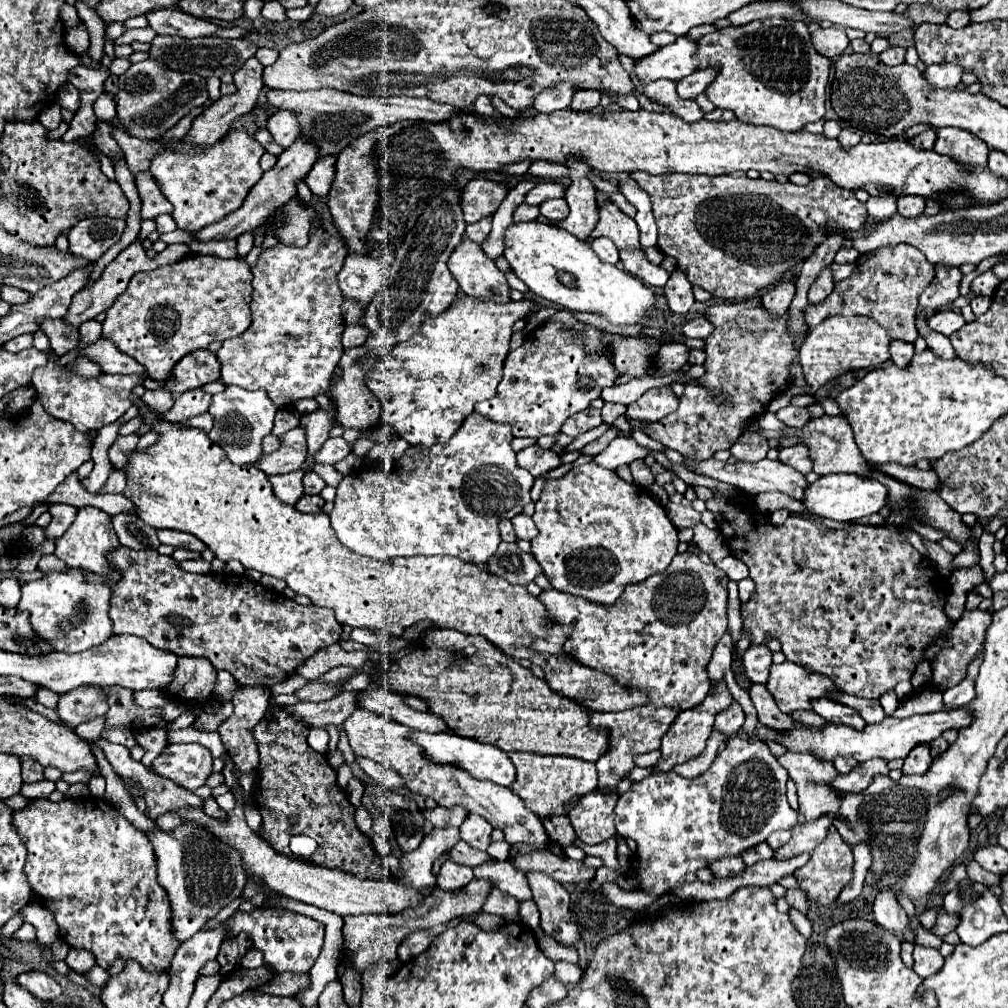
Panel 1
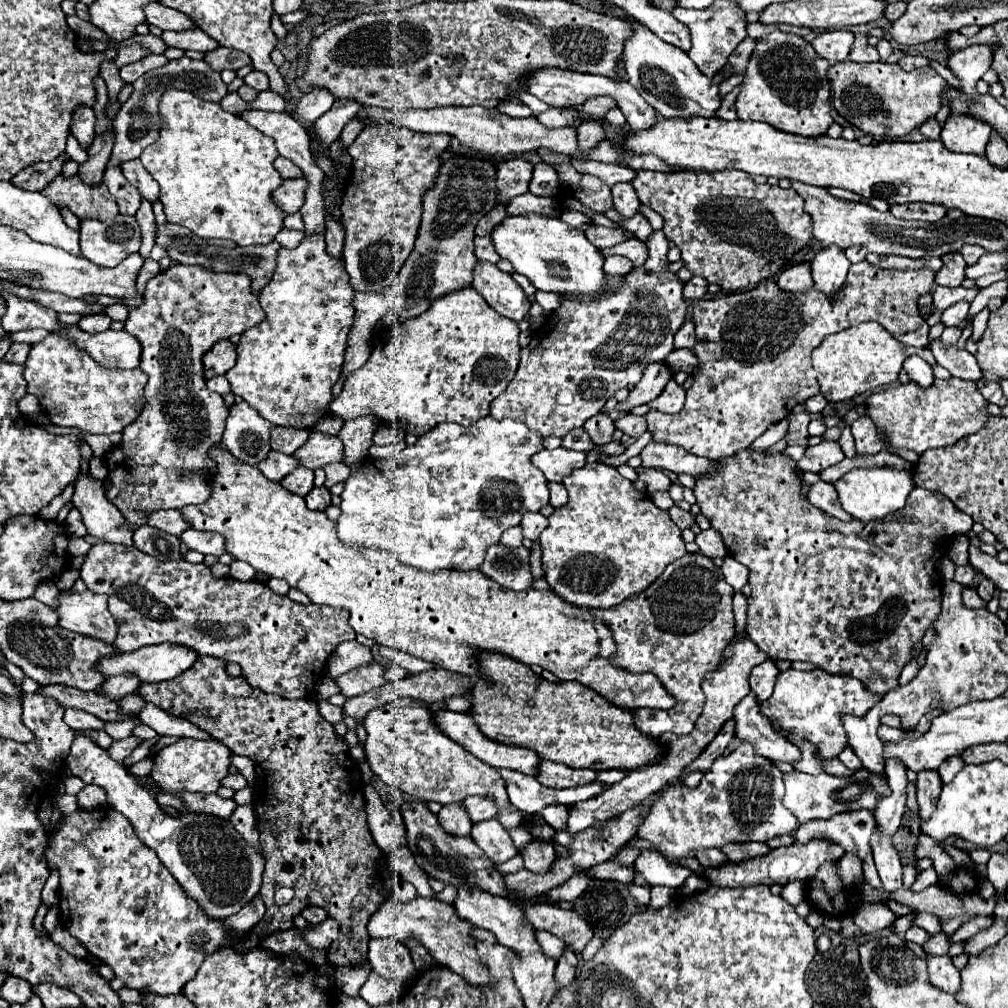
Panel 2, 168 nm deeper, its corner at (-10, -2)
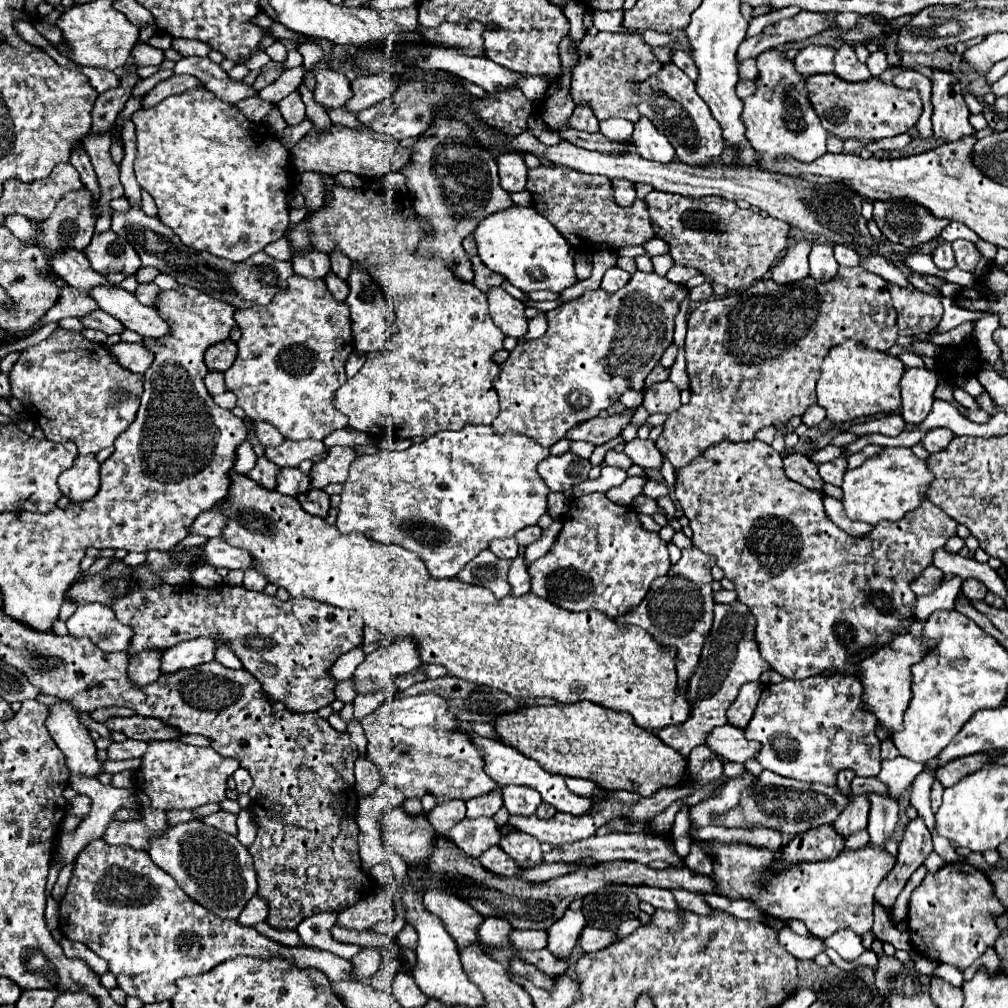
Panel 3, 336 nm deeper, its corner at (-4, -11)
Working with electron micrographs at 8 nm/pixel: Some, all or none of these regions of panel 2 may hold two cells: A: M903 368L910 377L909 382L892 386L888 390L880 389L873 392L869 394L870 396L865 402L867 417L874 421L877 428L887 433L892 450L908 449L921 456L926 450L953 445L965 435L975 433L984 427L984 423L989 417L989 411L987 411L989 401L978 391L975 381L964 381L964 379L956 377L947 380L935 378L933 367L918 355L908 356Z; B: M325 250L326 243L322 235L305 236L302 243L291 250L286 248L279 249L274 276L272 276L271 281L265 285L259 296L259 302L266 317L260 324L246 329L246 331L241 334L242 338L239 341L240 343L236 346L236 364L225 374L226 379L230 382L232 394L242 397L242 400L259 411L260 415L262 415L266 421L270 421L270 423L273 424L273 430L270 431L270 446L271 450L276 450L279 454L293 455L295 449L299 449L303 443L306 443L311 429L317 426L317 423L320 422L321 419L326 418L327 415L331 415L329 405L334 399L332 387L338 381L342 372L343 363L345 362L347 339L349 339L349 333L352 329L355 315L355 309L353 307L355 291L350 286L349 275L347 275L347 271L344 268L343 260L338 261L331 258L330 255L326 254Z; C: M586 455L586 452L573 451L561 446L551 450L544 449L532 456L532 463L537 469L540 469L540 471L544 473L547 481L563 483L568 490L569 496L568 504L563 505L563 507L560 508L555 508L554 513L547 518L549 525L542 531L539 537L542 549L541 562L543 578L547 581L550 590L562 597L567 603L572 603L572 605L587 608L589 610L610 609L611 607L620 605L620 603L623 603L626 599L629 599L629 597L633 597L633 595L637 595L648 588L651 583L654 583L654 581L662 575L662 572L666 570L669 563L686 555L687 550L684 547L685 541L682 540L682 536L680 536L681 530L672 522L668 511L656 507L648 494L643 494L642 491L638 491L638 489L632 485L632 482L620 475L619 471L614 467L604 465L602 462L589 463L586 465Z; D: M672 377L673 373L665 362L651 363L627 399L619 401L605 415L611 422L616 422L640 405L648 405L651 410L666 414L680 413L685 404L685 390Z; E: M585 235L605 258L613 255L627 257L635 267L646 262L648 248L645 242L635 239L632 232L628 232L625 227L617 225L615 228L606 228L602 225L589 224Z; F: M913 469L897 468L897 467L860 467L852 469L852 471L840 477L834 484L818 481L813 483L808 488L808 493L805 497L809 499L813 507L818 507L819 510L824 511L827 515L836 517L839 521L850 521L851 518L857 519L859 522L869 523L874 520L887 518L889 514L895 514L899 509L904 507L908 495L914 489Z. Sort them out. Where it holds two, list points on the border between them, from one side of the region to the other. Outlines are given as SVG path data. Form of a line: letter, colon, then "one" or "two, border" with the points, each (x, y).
A: two, border (935, 378), (931, 385), (924, 388), (910, 380)
B: two, border (273, 426), (276, 424), (295, 426), (309, 431)
C: two, border (586, 465), (574, 470), (563, 482)
D: two, border (672, 379), (659, 392), (646, 404)
E: two, border (633, 237), (631, 236), (622, 242), (599, 250)
F: two, border (834, 484), (838, 502), (851, 517)

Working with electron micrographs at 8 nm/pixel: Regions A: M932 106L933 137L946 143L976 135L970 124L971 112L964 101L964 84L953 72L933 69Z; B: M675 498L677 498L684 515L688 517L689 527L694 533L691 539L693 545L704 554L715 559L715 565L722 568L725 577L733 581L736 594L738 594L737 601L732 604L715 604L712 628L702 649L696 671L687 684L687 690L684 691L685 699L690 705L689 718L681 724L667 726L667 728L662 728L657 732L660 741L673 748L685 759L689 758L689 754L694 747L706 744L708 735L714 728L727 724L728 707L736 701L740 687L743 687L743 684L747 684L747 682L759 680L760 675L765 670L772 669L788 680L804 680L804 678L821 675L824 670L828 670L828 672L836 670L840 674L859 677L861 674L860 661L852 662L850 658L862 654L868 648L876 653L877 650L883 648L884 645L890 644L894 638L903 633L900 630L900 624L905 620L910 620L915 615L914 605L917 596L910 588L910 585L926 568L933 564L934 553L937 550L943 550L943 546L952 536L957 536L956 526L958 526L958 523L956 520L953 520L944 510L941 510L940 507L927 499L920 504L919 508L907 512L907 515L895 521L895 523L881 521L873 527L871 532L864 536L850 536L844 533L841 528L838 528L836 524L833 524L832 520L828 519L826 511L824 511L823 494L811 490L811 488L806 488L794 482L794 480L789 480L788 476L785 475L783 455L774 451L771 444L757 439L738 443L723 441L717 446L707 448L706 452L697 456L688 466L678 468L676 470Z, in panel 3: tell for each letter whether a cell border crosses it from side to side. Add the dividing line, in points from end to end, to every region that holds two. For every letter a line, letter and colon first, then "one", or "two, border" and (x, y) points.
A: one
B: two, border (737, 601), (739, 600), (750, 613), (754, 621), (753, 633), (759, 654), (771, 668)

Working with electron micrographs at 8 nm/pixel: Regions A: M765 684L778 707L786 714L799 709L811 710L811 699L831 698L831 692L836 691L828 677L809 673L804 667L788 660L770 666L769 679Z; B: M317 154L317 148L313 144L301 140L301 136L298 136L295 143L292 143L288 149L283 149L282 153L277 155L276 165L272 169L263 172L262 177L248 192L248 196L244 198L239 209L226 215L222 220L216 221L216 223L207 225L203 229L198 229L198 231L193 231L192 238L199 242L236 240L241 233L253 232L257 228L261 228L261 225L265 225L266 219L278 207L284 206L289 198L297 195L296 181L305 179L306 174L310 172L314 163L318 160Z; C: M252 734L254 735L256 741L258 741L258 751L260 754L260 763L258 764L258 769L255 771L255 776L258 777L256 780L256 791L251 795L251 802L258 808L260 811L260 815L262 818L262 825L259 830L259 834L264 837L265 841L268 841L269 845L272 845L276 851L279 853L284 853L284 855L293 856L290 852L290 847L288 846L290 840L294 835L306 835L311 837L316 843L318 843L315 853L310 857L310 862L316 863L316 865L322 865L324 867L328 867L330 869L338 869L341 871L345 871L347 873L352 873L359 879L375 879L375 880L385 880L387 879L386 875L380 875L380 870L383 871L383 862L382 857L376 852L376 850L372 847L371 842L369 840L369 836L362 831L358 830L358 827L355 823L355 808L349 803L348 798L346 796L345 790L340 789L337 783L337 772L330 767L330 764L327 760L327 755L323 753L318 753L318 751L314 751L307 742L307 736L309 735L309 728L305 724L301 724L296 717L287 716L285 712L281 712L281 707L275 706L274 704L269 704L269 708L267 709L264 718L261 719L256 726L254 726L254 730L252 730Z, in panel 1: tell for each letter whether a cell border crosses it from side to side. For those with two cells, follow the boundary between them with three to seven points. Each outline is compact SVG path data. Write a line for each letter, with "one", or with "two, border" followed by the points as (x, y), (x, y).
A: one
B: one
C: one

